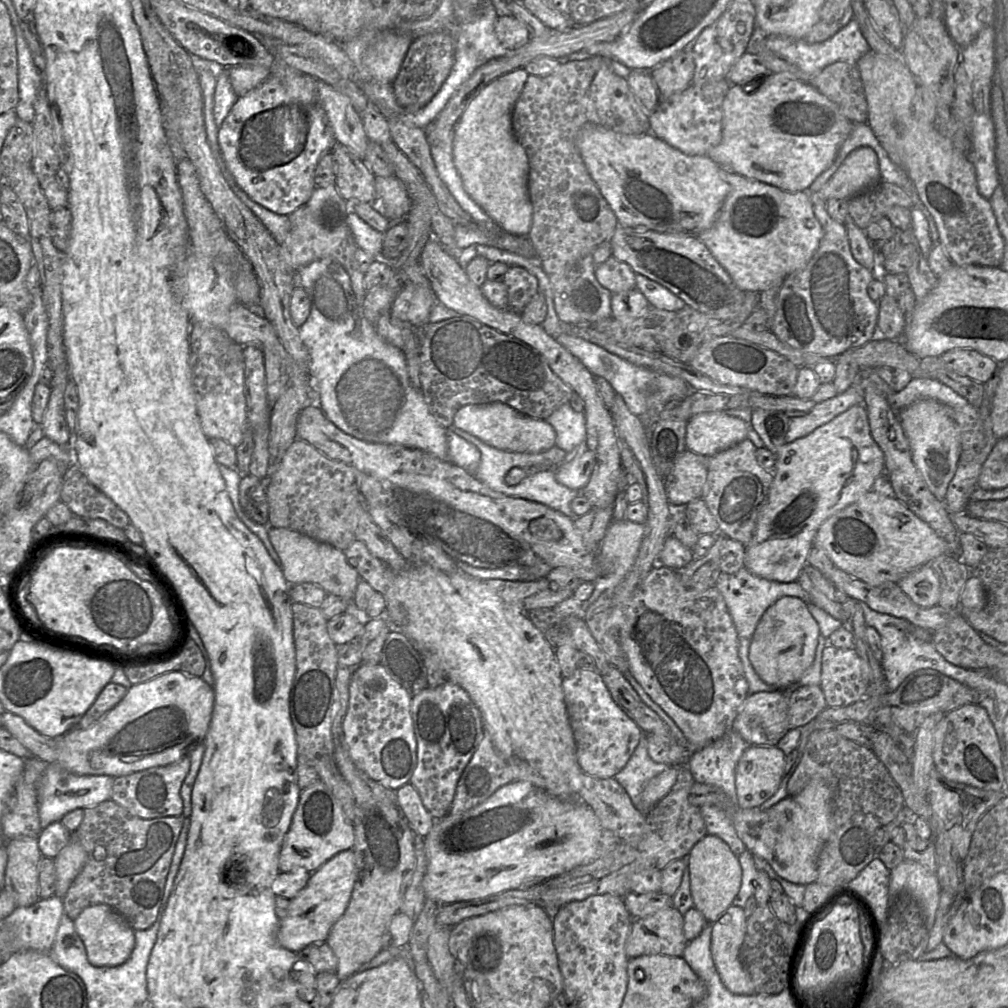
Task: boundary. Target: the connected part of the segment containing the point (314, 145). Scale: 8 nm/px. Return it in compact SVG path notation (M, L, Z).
M275 59L274 67L272 68L269 76L261 84L259 84L252 90L246 92L243 95L237 96L235 102L233 103L222 123L219 126L216 126L217 140L221 156L225 162L227 169L233 176L237 186L252 201L266 208L267 210L279 215L289 215L299 206L305 204L308 201L314 188L316 187L316 184L314 182L314 171L319 158L324 152L330 151L330 149L335 144L337 144L334 140L330 126L326 120L324 110L319 102L317 79L295 68L288 67L283 63L278 63Z

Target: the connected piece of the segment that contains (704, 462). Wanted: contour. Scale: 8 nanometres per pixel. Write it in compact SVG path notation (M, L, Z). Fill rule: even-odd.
M686 449L676 460L670 475L664 480L667 500L673 508L684 508L694 499L701 498L707 478L709 457Z

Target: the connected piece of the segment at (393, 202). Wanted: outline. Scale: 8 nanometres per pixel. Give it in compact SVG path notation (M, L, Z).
M395 176L375 177L376 199L372 204L389 221L405 217L410 209L411 200Z

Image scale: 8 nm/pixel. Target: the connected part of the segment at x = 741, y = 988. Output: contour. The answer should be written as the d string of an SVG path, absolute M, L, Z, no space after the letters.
M731 905L712 924L712 958L722 983L735 995L756 994L753 981L740 960L747 919L744 908Z

